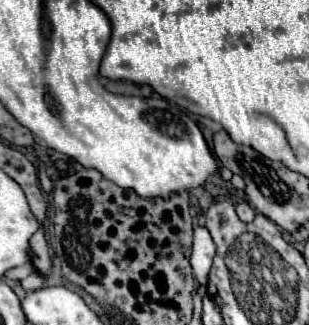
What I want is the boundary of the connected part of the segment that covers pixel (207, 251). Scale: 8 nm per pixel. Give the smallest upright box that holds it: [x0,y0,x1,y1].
[190,225,216,285]

